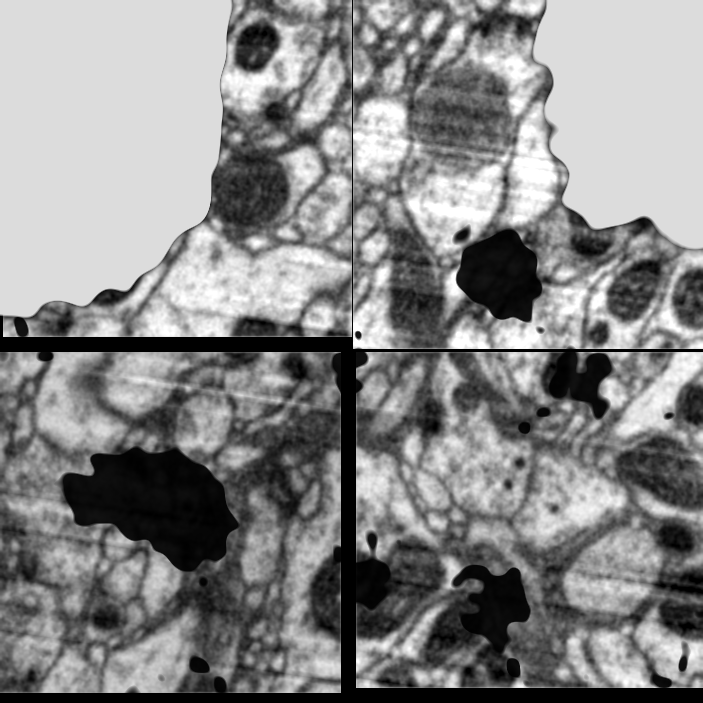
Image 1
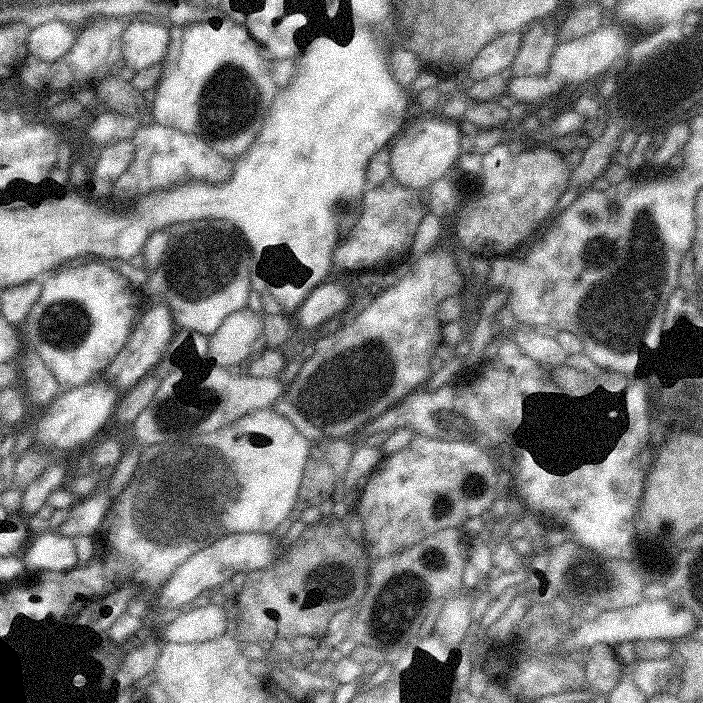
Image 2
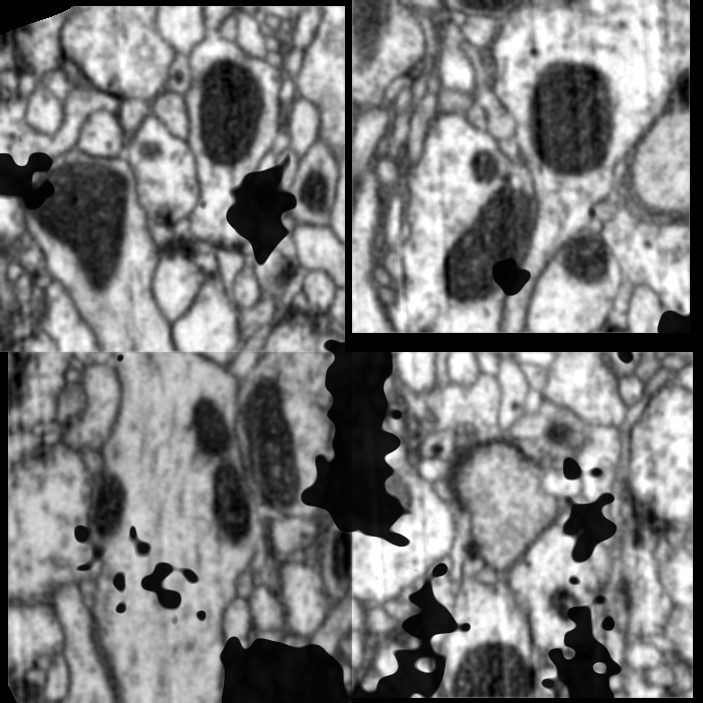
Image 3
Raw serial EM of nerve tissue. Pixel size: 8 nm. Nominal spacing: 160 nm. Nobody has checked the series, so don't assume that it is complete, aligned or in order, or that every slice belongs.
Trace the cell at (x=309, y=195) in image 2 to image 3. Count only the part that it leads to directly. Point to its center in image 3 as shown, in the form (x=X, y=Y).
(x=176, y=522)

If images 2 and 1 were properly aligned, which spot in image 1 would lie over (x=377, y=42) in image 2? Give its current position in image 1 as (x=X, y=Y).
(x=75, y=429)

